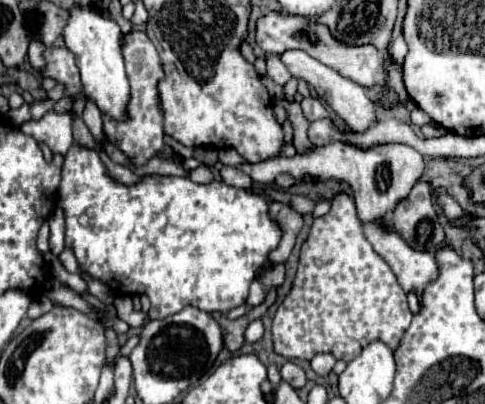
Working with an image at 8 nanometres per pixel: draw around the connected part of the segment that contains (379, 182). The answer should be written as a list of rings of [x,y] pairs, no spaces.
[[[332,142],[322,148],[316,148],[308,156],[306,154],[296,154],[294,158],[276,156],[256,164],[242,164],[240,168],[244,168],[244,172],[254,182],[260,182],[260,184],[272,184],[276,176],[282,172],[286,174],[290,172],[296,180],[302,180],[306,174],[310,174],[312,178],[328,180],[330,172],[334,172],[336,180],[344,180],[352,186],[360,220],[374,222],[374,220],[386,218],[396,208],[396,204],[410,194],[412,184],[420,180],[424,172],[424,158],[420,152],[416,152],[406,144],[376,144],[368,150],[362,150],[346,142]]]

